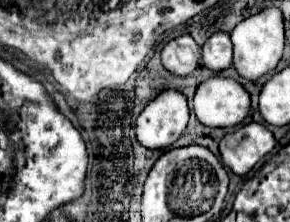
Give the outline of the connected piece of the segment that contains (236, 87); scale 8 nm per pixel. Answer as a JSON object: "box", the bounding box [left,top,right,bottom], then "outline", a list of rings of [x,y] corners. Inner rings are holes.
{"box":[194,76,250,128],"outline":[[[226,76],[204,80],[194,94],[194,112],[198,120],[212,128],[228,128],[240,124],[250,110],[250,94],[244,86]]]}

